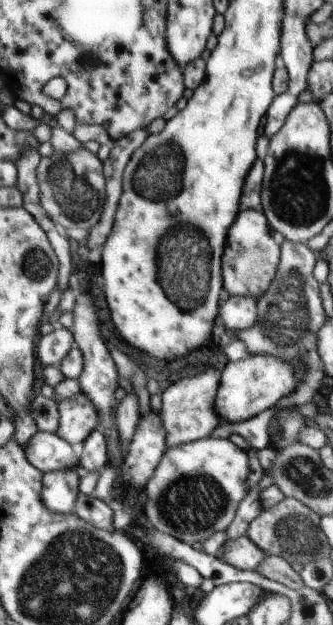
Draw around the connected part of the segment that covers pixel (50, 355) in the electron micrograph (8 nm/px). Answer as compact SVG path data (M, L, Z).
M57 325L53 332L42 335L37 343L37 357L46 366L59 366L75 345L70 330Z

